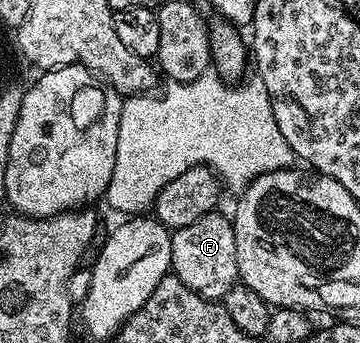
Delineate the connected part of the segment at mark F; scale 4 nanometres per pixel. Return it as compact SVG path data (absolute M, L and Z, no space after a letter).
M211 211L201 216L196 223L171 232L171 272L196 295L209 301L221 302L230 293L230 288L239 284L239 260L236 259L236 237L233 220Z

